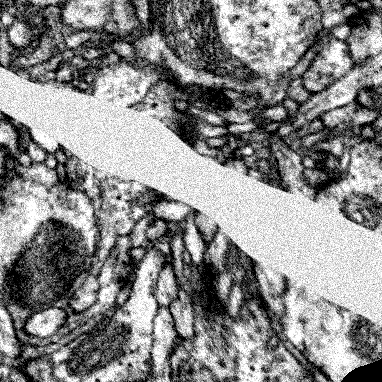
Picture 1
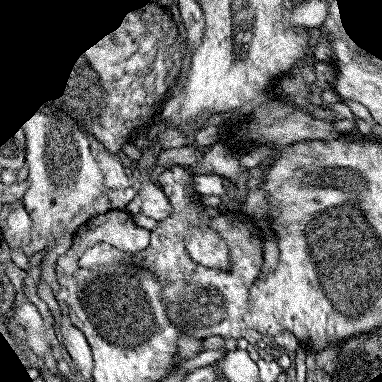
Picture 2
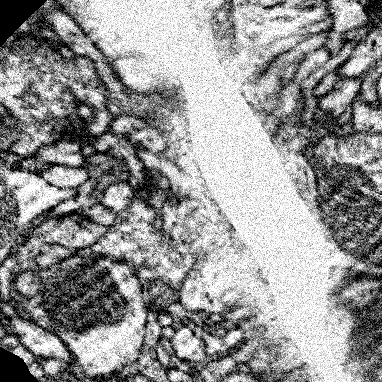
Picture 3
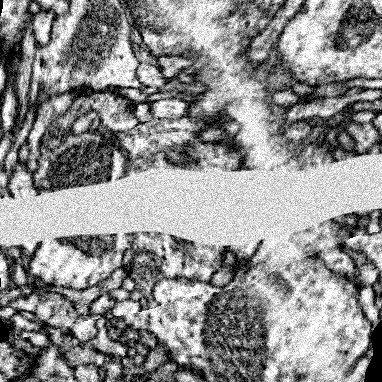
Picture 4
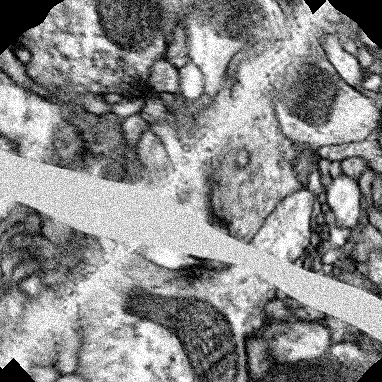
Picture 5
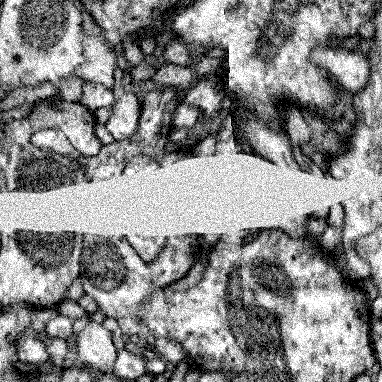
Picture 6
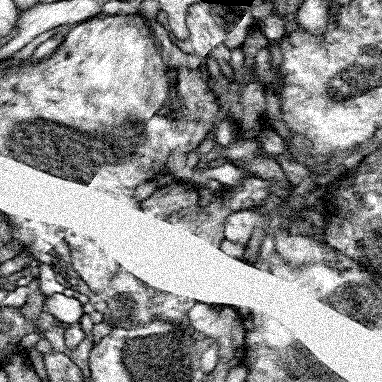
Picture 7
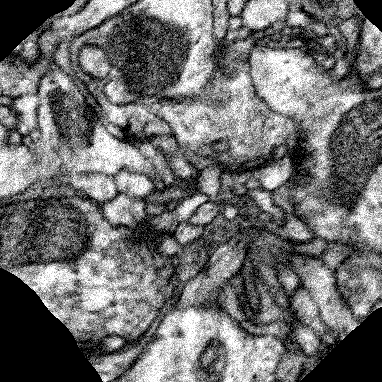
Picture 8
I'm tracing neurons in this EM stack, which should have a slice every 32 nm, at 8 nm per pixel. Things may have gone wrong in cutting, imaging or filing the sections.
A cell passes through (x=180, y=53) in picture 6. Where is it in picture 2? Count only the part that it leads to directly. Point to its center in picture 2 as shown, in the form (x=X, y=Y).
(x=170, y=139)

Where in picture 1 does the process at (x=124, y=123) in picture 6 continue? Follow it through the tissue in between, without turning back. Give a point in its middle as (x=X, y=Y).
(x=156, y=229)

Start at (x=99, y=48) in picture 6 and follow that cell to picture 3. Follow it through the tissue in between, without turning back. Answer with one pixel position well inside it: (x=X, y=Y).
(x=57, y=176)

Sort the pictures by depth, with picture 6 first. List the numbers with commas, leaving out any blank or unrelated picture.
6, 2, 7, 4, 3, 5, 8, 1

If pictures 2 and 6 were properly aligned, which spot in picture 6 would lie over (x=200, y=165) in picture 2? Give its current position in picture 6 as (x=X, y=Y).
(x=191, y=92)

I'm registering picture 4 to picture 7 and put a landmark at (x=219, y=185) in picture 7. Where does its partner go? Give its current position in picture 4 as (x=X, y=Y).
(x=230, y=124)

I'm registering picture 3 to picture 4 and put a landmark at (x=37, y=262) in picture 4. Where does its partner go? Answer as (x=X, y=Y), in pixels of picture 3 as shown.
(x=85, y=366)

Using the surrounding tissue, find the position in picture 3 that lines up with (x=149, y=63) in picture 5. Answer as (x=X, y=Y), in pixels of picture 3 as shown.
(x=37, y=142)

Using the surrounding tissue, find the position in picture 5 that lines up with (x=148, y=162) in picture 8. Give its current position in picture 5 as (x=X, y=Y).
(x=213, y=101)

